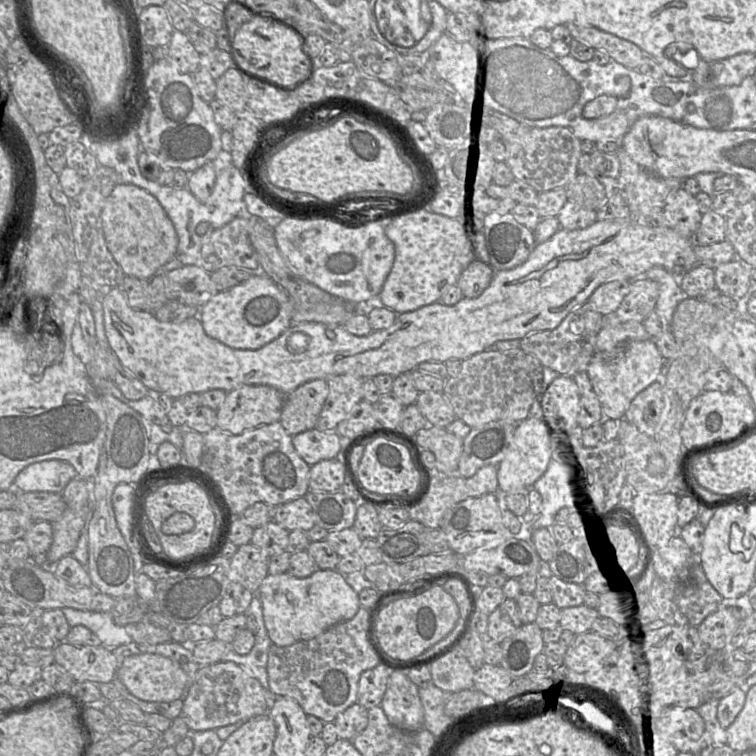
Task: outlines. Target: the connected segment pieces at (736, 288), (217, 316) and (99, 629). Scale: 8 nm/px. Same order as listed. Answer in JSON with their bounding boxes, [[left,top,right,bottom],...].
[[714,257,752,301],[198,273,293,349],[61,607,132,649]]

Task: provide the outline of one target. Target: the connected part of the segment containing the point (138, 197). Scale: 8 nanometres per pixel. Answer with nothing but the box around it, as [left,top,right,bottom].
[101,185,178,280]

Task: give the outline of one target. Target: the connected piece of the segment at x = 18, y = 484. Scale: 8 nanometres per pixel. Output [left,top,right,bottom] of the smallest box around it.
[13,460,78,493]

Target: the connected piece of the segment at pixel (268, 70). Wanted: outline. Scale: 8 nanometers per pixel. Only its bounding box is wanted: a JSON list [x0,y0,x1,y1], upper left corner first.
[227,4,309,85]

